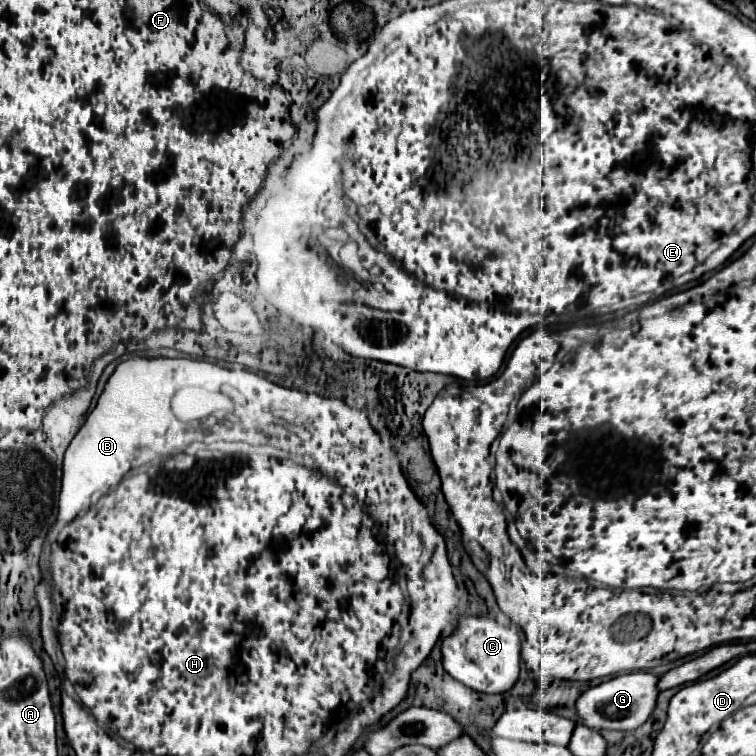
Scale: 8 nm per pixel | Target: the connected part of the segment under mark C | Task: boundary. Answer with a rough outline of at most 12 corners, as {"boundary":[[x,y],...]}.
{"boundary":[[461,617],[443,667],[481,693],[519,677],[519,639],[489,617]]}

